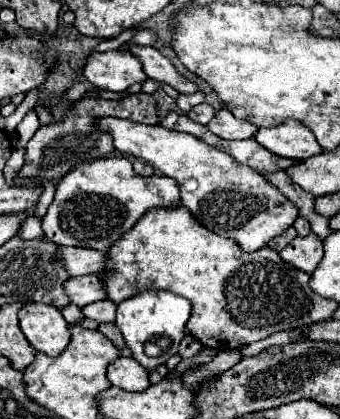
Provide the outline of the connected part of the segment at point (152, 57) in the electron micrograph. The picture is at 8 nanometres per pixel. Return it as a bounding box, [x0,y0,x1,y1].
[128,46,198,94]

